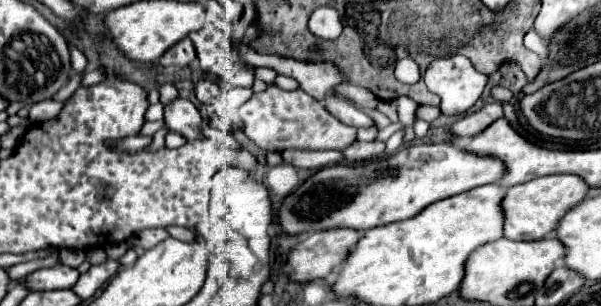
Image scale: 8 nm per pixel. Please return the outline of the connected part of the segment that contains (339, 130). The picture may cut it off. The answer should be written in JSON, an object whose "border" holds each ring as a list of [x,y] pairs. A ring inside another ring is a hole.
{"border":[[[270,85],[262,93],[254,93],[242,107],[240,119],[244,121],[244,133],[264,151],[284,149],[336,149],[342,151],[356,139],[356,129],[340,123],[326,111],[316,99],[306,95],[302,89],[284,91]]]}

